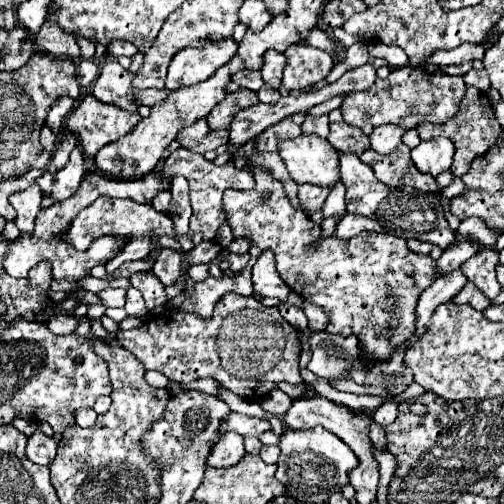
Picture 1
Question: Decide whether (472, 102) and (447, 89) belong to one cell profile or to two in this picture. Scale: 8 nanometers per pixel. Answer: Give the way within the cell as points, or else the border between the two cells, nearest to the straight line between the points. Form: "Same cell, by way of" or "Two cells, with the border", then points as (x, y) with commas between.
Two cells, with the border (416, 129), (416, 126), (419, 126), (419, 123), (424, 120), (433, 123), (444, 123), (452, 118), (452, 116), (455, 116), (467, 86)

